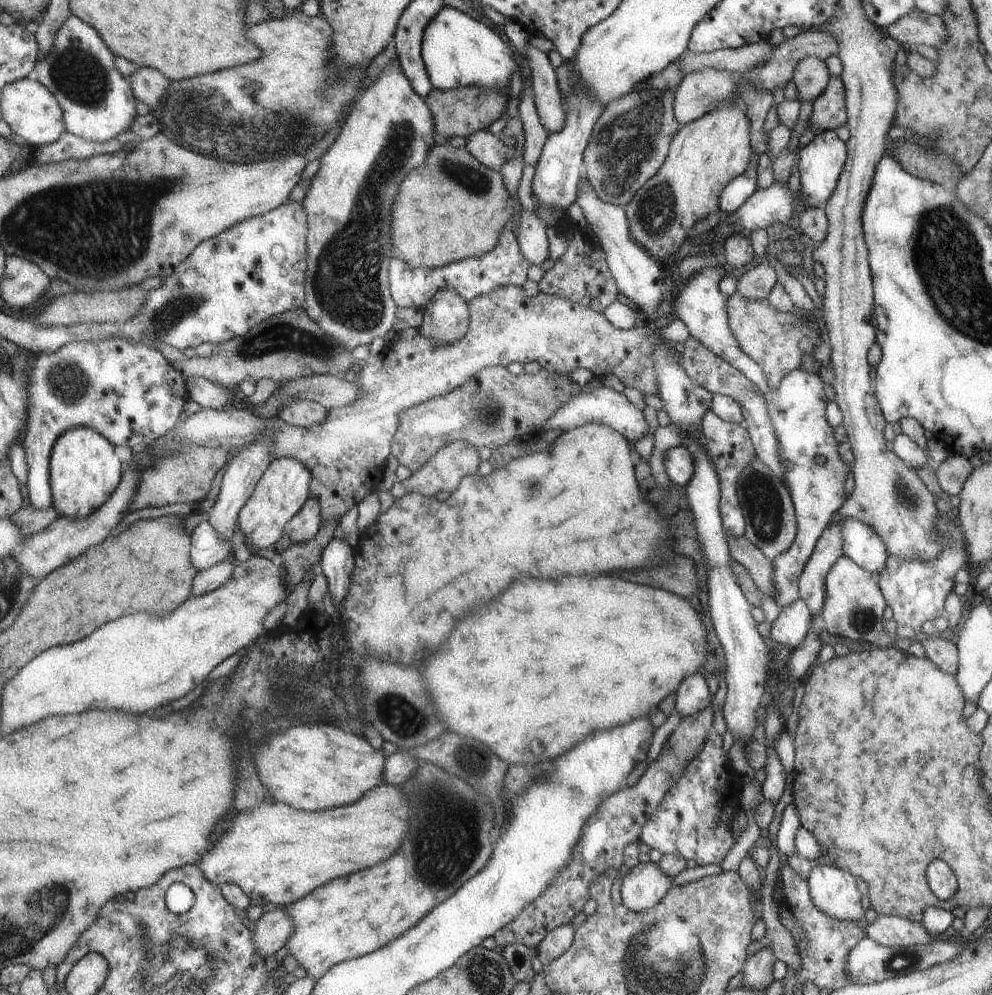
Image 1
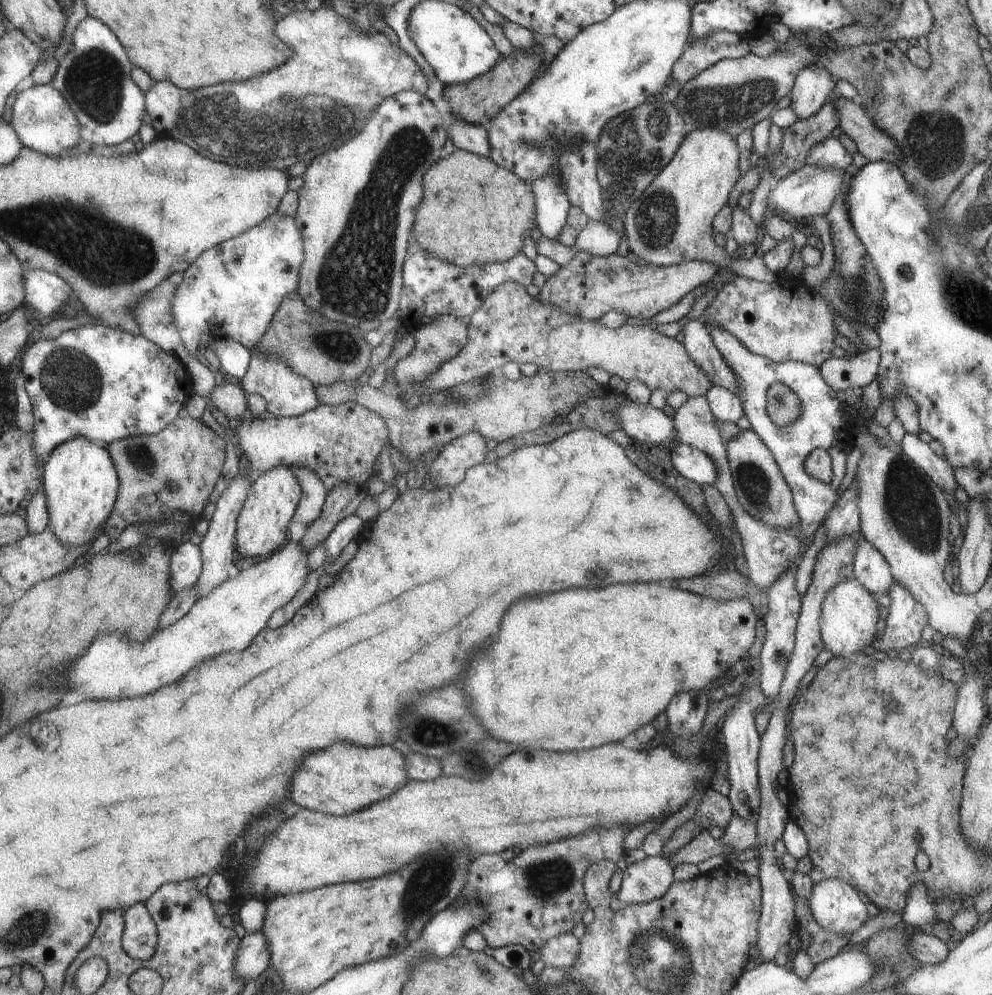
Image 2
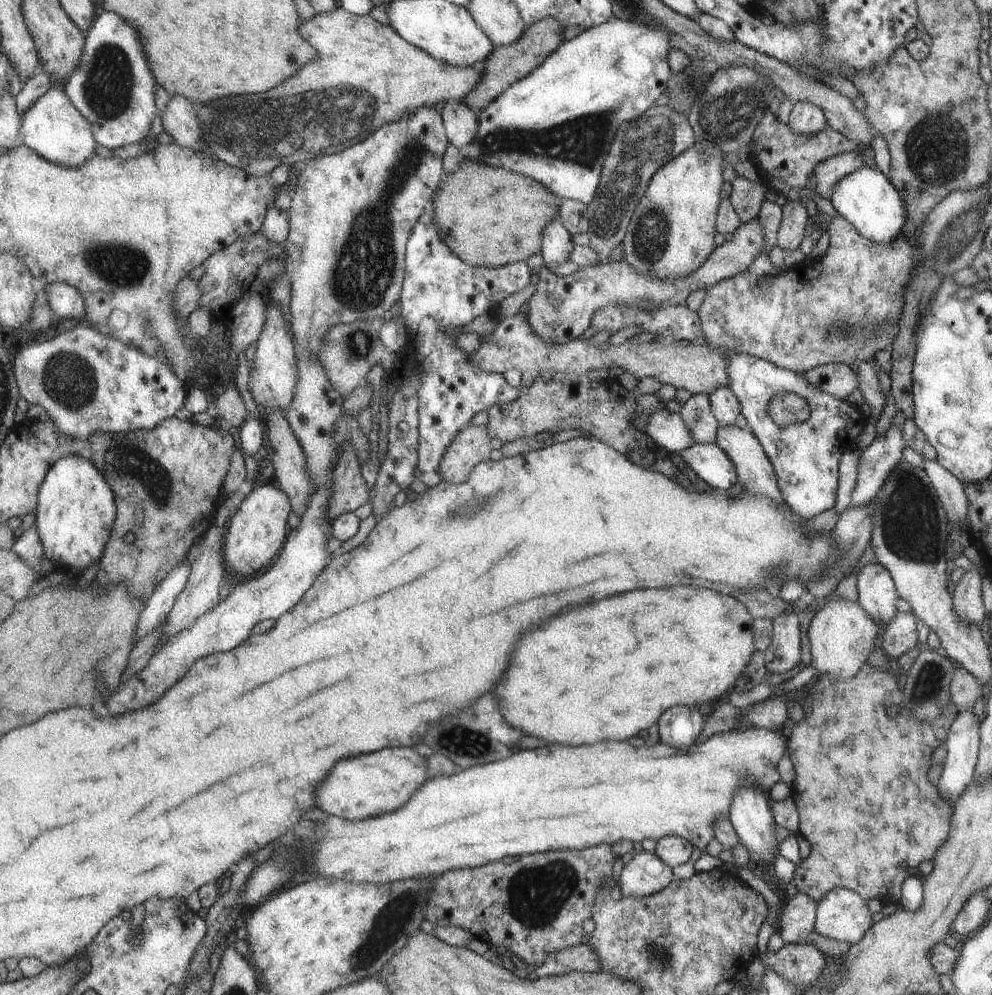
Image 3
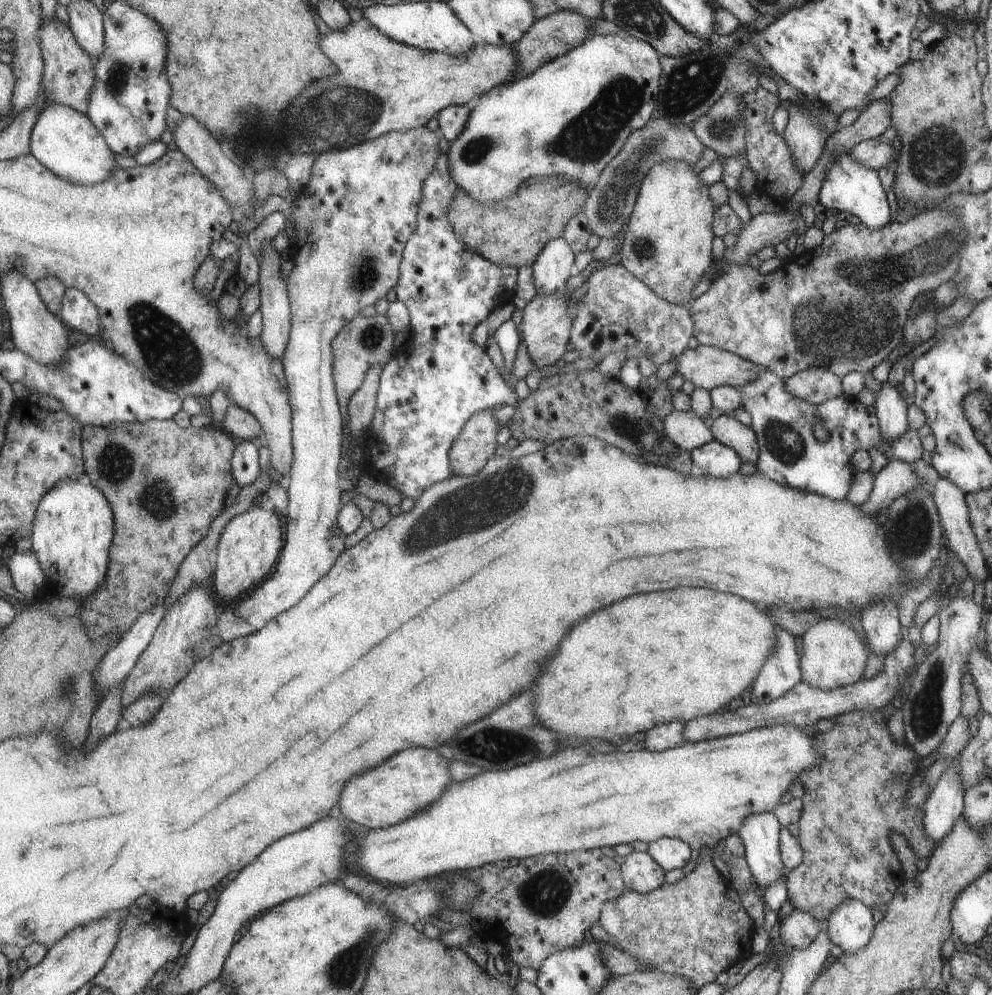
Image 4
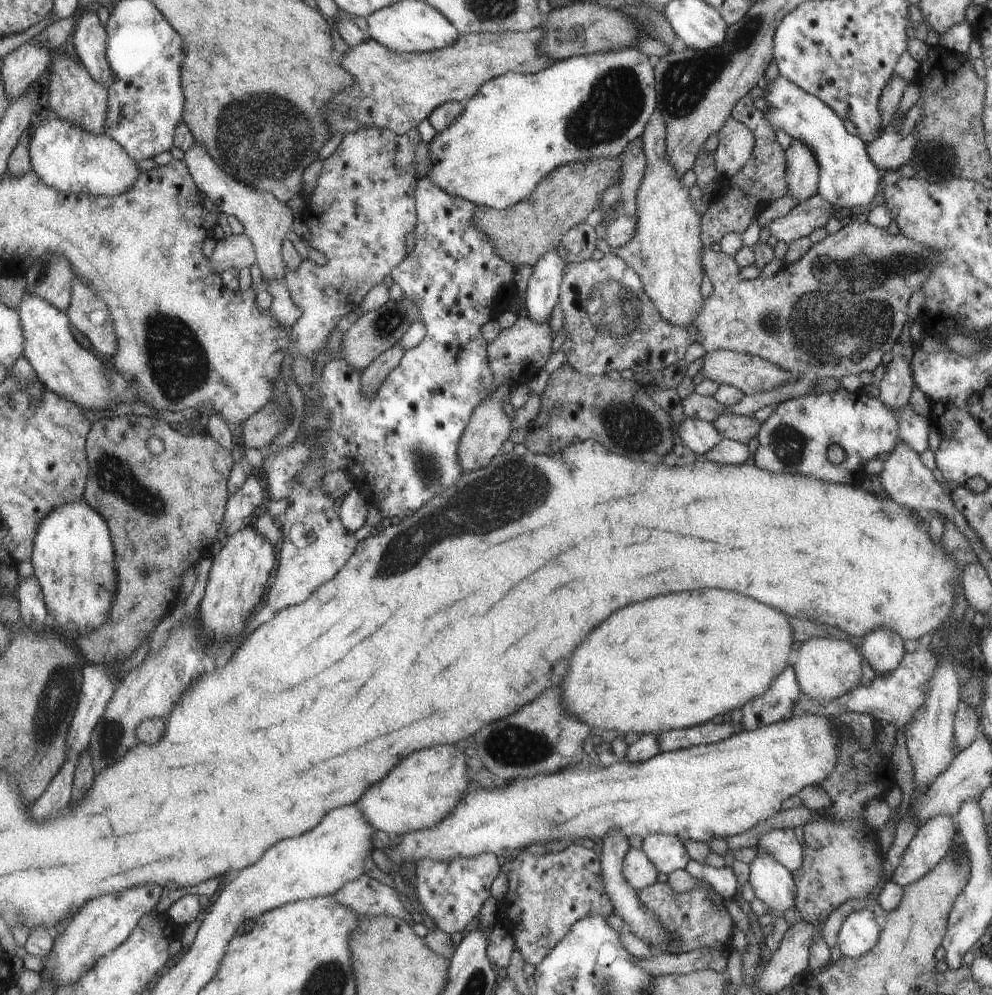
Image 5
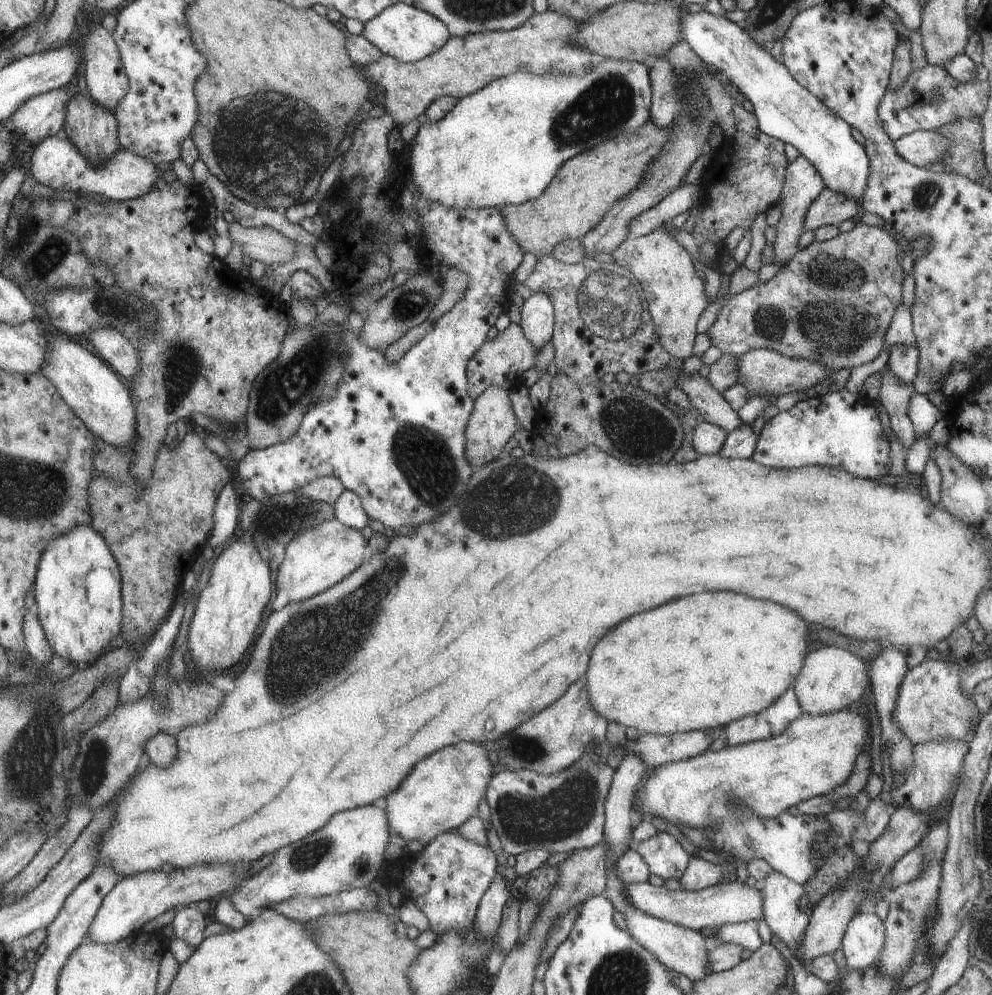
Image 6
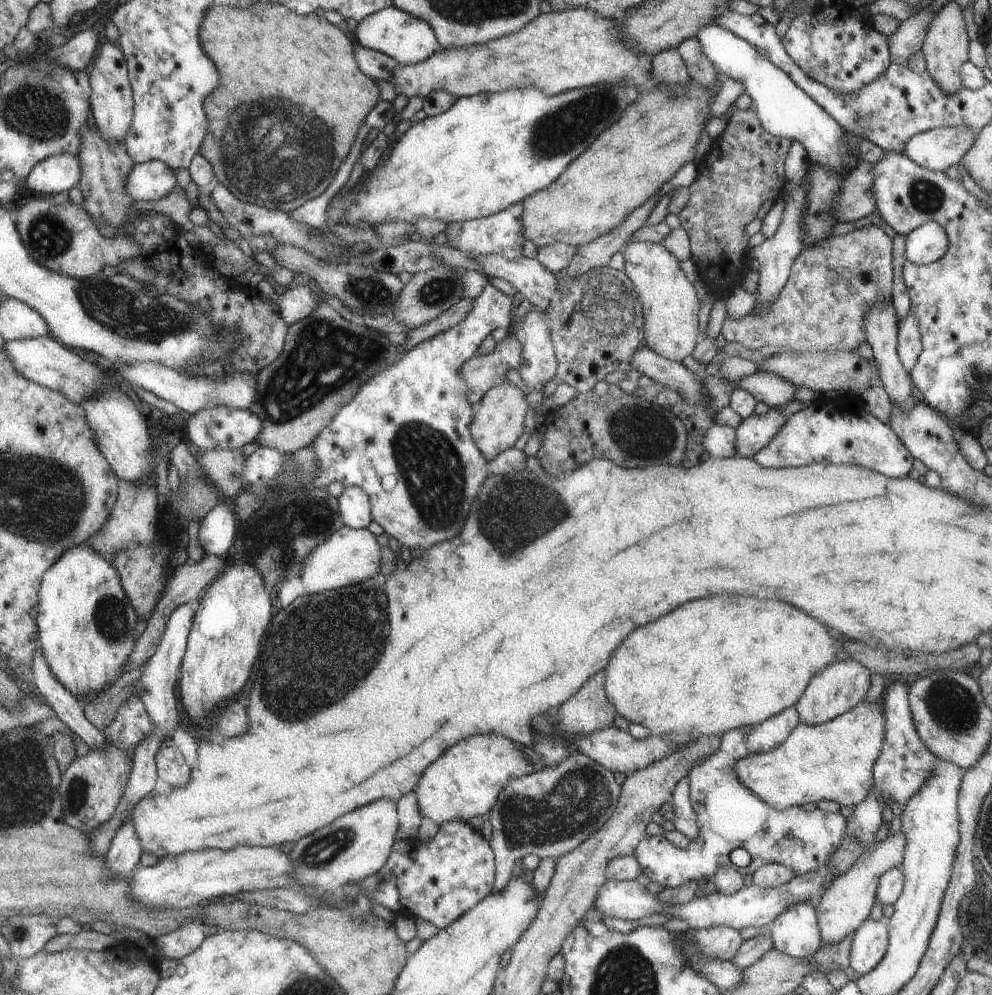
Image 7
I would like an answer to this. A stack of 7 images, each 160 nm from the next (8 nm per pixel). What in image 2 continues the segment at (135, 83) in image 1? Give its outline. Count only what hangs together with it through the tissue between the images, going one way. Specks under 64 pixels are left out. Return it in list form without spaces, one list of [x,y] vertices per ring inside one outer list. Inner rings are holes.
[[[165,81],[154,82],[153,86],[144,93],[151,126],[158,136],[169,135],[179,122],[181,96],[183,96],[182,89]]]

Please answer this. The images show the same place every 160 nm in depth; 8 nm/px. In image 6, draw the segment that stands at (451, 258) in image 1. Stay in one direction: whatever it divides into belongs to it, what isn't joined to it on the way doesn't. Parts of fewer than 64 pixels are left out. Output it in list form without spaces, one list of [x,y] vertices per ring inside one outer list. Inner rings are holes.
[[[649,119],[635,134],[619,134],[569,158],[540,196],[501,208],[505,230],[523,253],[532,254],[537,261],[548,257],[565,238],[584,237],[621,198],[640,186],[648,167],[667,144],[668,135],[669,127],[657,127]]]

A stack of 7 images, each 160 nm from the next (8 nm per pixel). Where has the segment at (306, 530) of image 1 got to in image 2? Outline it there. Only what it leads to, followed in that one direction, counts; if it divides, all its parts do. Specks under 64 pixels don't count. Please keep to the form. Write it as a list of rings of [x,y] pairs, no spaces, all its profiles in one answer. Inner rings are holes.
[[[295,466],[292,470],[295,471],[301,489],[300,500],[292,519],[299,524],[307,524],[307,522],[315,521],[319,516],[328,491],[312,470],[303,467],[295,468]]]

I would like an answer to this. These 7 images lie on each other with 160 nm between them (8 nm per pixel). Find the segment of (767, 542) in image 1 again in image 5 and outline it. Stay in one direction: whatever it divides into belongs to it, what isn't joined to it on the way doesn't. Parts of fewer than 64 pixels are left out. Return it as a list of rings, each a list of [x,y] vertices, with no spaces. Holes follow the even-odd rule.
[[[719,414],[711,423],[721,439],[747,443],[757,435],[760,424],[751,417]]]

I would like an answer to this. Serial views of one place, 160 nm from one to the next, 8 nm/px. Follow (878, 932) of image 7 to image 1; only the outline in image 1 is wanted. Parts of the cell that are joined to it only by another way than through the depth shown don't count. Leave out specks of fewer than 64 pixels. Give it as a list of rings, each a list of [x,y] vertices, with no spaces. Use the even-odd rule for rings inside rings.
[[[817,865],[811,868],[805,881],[817,910],[840,921],[856,921],[863,916],[861,894],[849,871],[833,865]]]

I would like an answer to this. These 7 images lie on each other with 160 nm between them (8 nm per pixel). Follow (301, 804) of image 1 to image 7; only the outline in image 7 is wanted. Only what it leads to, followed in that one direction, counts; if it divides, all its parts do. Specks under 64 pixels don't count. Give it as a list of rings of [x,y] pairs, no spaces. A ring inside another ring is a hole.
[[[477,734],[463,738],[457,746],[445,750],[437,762],[429,765],[417,782],[413,792],[419,815],[438,826],[447,821],[467,821],[471,816],[486,815],[509,782],[533,772],[519,745],[501,734]]]

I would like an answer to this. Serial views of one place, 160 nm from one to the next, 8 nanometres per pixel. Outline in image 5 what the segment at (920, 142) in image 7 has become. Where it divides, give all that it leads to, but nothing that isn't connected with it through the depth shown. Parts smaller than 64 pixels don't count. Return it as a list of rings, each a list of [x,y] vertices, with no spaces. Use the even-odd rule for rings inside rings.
[[[882,132],[876,141],[867,142],[867,154],[876,168],[883,172],[908,164],[913,156],[917,138],[913,133],[901,136],[898,132]]]

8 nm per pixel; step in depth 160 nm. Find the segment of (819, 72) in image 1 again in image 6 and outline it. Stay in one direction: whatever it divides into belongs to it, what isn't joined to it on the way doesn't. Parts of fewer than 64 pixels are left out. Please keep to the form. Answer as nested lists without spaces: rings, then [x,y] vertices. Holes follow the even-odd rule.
[[[799,154],[793,162],[789,162],[788,171],[785,174],[784,191],[781,194],[781,218],[775,224],[775,240],[773,240],[773,263],[783,267],[798,252],[797,240],[803,233],[803,216],[809,208],[809,204],[815,200],[824,190],[823,180],[817,174],[817,170]]]

